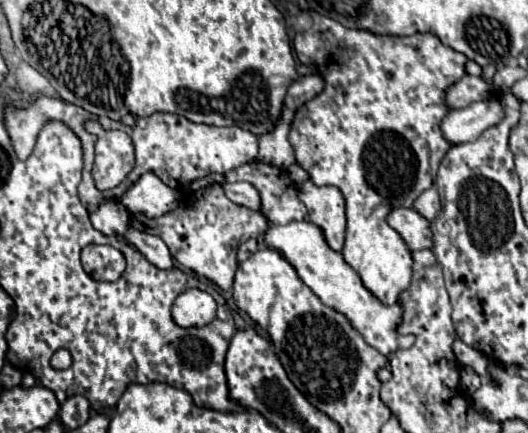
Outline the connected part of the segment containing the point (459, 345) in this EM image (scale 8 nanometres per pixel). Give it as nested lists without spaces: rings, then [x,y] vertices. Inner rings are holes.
[[[454,338],[454,342],[452,342],[452,350],[454,350],[456,358],[460,360],[460,364],[472,366],[480,376],[486,374],[486,362],[488,362],[488,358],[486,358],[482,352],[470,348],[470,346],[464,344],[460,338]]]

